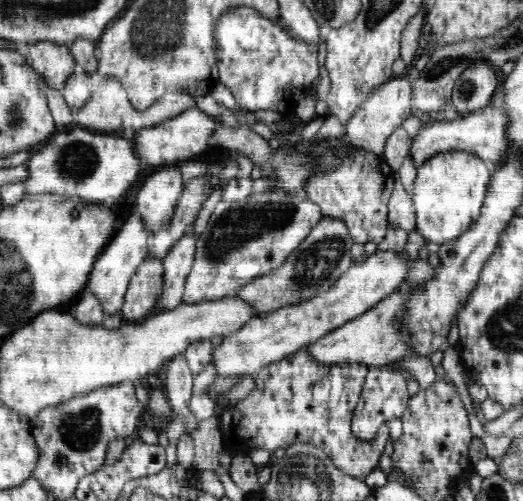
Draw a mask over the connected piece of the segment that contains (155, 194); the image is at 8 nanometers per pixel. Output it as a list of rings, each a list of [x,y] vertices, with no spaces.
[[[179,166],[165,167],[151,177],[143,177],[135,206],[147,231],[159,231],[171,221],[182,190]]]

